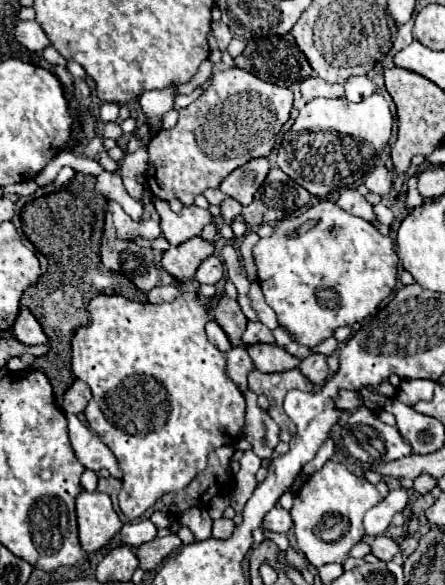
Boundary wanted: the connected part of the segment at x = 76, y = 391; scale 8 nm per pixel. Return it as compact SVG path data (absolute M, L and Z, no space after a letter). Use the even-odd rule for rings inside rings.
M76 380L63 396L62 410L70 414L80 414L86 408L90 396L90 388L82 380Z

